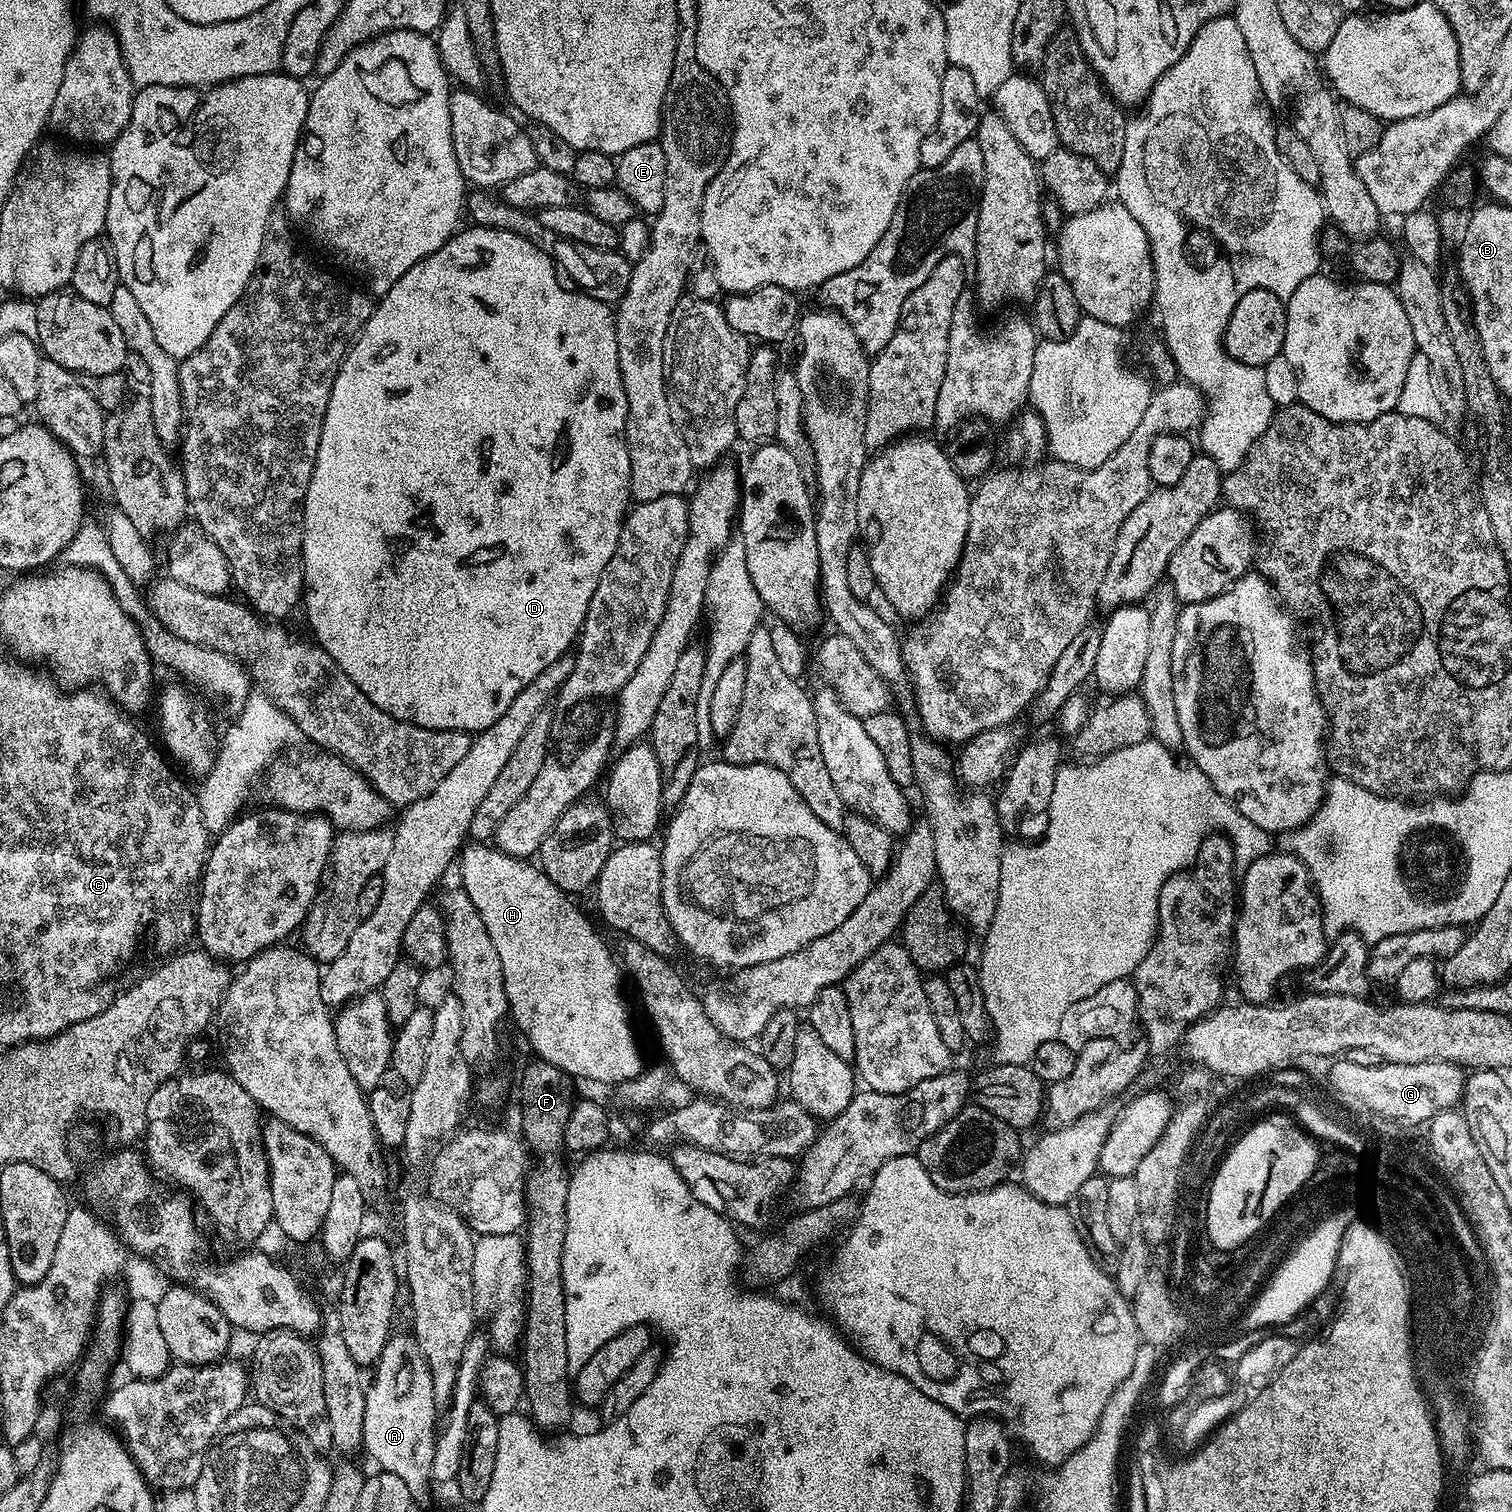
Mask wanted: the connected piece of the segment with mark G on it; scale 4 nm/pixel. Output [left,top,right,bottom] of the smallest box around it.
[1334,1062,1465,1125]

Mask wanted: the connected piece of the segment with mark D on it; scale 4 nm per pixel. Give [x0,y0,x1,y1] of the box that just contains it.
[302,226,632,734]

